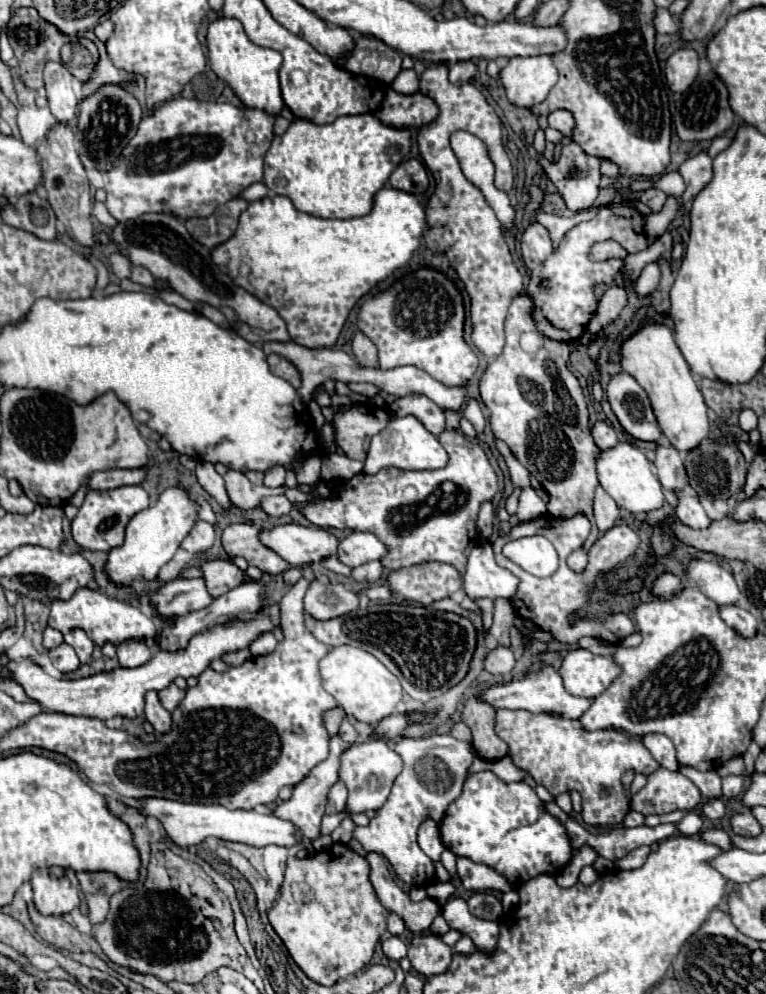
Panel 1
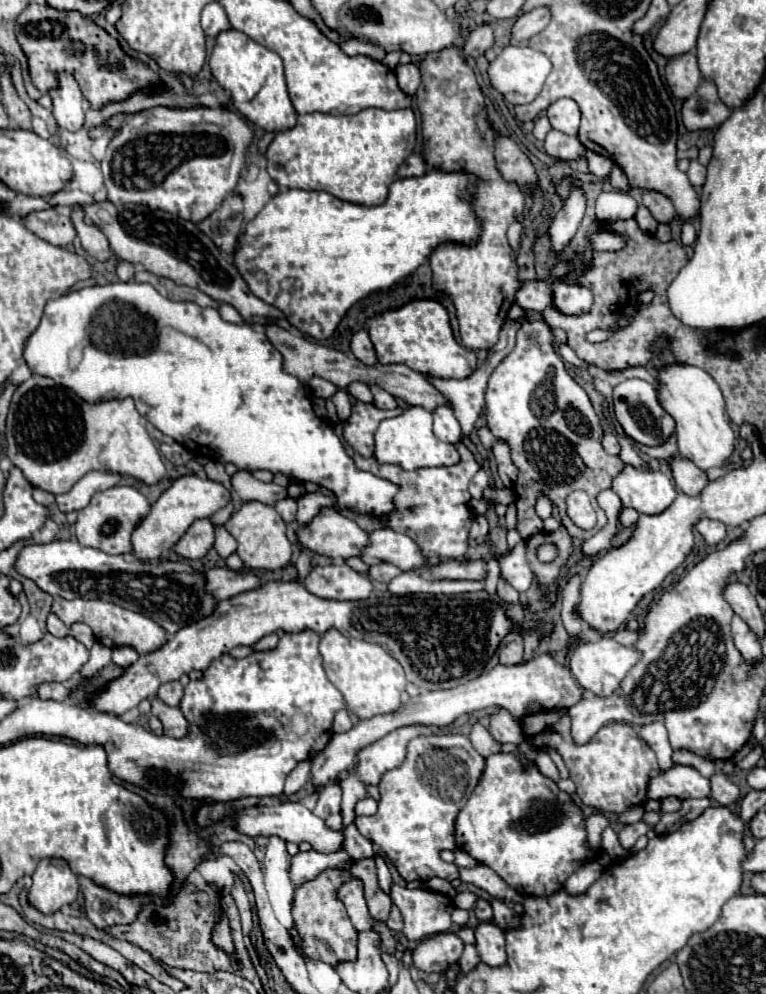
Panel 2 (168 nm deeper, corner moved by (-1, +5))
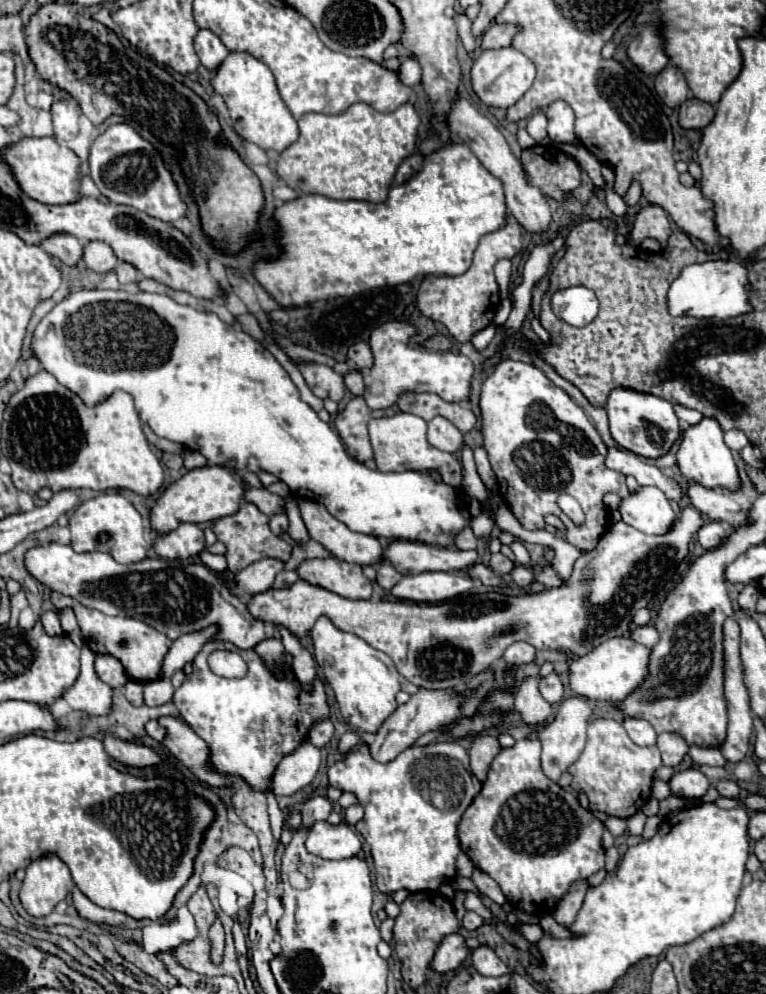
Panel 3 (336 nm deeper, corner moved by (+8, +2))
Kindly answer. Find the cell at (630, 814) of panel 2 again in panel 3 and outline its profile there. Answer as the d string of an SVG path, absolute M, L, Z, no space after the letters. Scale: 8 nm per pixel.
M518 740L512 748L498 752L482 784L482 790L466 808L458 824L462 852L474 862L478 870L486 872L498 882L514 908L536 916L550 914L558 898L566 894L566 886L570 886L570 882L586 880L604 868L602 832L604 824L590 810L580 808L578 796L574 792L560 788L556 782L552 784L552 780L542 774L538 740Z

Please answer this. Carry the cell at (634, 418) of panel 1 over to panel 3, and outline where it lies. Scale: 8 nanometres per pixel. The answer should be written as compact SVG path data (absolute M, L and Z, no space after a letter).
M614 388L608 396L608 420L610 434L618 442L618 446L646 458L658 458L670 450L674 440L680 436L680 424L672 410L672 404L654 394L638 392L632 388Z

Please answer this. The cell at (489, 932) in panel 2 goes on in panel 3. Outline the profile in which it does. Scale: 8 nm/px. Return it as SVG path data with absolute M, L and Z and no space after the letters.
M482 944L472 952L472 966L482 976L502 976L508 972L508 966L496 956L496 952L488 944Z

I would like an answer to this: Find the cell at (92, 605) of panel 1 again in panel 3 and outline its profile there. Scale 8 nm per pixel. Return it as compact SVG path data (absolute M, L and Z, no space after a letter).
M52 594L50 600L52 600L56 610L72 608L76 618L78 618L82 638L86 640L84 644L90 646L90 650L94 650L96 654L116 656L122 662L128 678L138 680L138 682L148 682L148 680L156 680L160 676L162 658L164 658L164 654L168 652L168 648L172 644L172 640L166 638L166 634L162 634L162 632L154 630L152 626L146 626L144 622L134 620L134 618L108 616L108 614L102 614L100 610L90 610L90 608L78 606L78 602L74 602L72 598L66 598L62 594Z

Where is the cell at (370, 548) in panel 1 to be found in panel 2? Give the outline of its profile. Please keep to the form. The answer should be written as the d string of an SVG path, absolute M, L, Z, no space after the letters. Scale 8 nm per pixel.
M377 529L371 535L371 543L363 549L361 559L367 565L375 563L393 563L401 571L427 567L427 557L419 551L419 545L405 533L393 529Z

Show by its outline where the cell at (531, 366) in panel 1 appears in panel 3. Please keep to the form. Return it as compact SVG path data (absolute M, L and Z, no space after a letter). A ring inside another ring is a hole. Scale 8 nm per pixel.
M502 360L492 374L486 376L482 382L482 392L480 392L480 414L482 414L482 436L484 436L484 448L488 452L492 470L496 472L498 478L498 490L502 498L506 500L508 508L512 514L518 518L518 522L526 530L542 530L544 528L544 514L554 514L558 516L564 526L566 526L566 540L574 544L576 548L590 550L598 544L600 536L608 528L608 510L602 504L602 496L608 492L626 496L626 476L606 468L604 458L606 458L606 446L596 432L594 424L588 420L584 410L562 390L558 388L540 368L534 364L526 364L520 360ZM558 494L572 494L584 514L586 522L582 526L574 526L566 514L556 504Z

